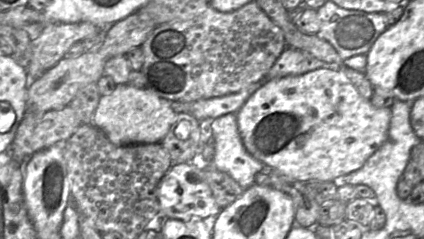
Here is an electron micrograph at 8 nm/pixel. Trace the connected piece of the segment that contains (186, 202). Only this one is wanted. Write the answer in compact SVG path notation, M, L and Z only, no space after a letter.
M192 162L172 165L158 185L157 198L161 213L170 219L182 221L189 221L192 218L205 219L209 216L218 216L222 211L206 181L204 170Z

